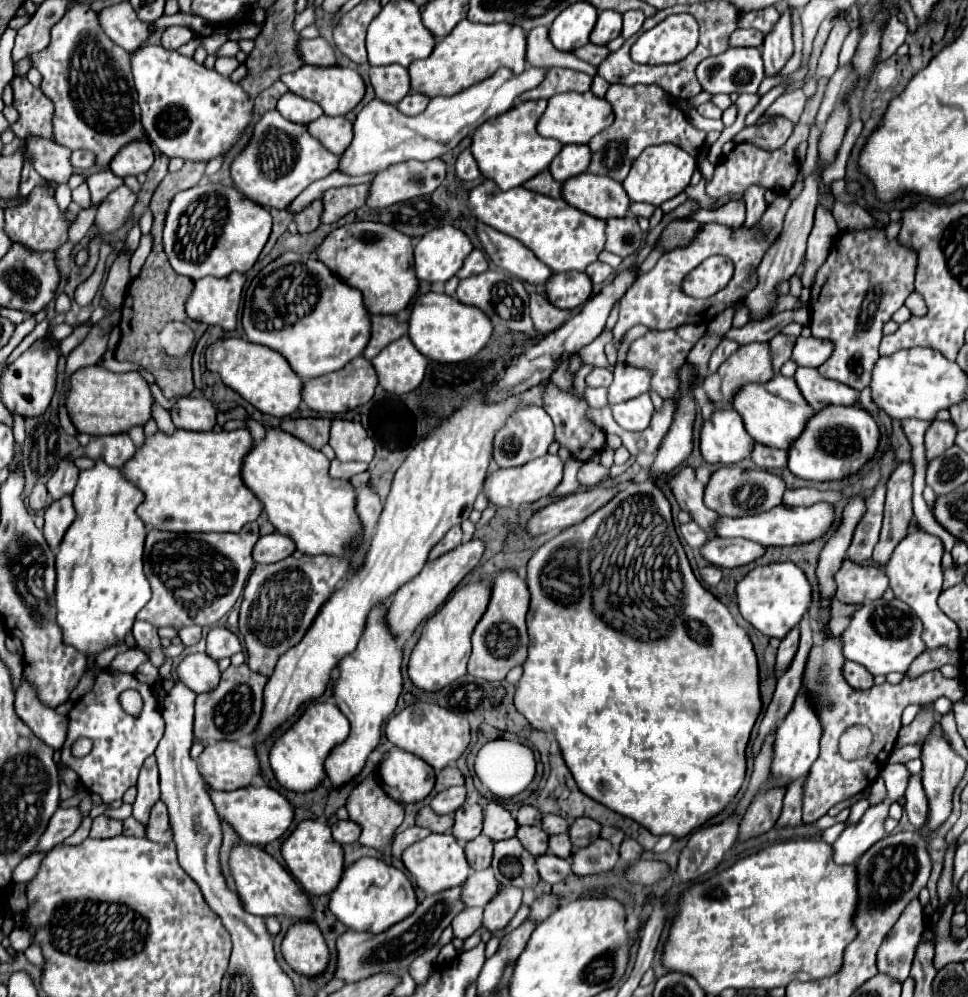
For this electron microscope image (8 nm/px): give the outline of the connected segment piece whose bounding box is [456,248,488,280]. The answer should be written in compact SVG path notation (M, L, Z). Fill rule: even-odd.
M474 250L468 258L466 258L466 262L464 262L464 266L460 268L460 272L456 274L460 280L462 278L468 278L468 276L474 276L474 274L480 274L480 272L486 272L488 270L488 260L486 260L486 254L482 252L482 250Z

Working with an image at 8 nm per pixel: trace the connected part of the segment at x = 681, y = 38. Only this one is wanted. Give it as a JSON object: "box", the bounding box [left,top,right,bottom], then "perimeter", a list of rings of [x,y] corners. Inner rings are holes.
{"box":[630,14,698,64],"perimeter":[[[674,14],[652,30],[644,32],[631,47],[630,56],[638,64],[672,64],[686,58],[698,44],[698,22],[690,14]]]}

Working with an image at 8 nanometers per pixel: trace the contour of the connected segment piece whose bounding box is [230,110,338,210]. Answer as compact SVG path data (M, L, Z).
M268 110L254 124L252 138L246 148L234 158L230 166L230 176L236 190L242 192L248 200L280 210L286 208L306 186L332 174L336 166L336 154L328 152L318 140L314 140L308 134L306 126L286 120L278 110Z

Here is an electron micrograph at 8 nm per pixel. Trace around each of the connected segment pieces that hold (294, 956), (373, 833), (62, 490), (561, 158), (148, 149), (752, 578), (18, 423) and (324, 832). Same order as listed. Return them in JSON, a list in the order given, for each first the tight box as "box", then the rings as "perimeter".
[{"box":[282,920,330,976],"perimeter":[[[300,920],[286,930],[282,940],[284,960],[304,976],[320,974],[330,958],[320,928],[312,920]]]},{"box":[346,774,404,858],"perimeter":[[[368,774],[362,782],[358,782],[350,790],[348,800],[346,800],[346,810],[348,810],[348,816],[362,828],[360,844],[372,846],[376,850],[382,850],[384,856],[390,858],[392,834],[402,824],[404,810],[402,810],[402,804],[398,804],[394,798],[388,798],[388,794],[384,792],[384,788],[380,786],[380,782],[378,782],[378,778],[374,774]]]},{"box":[48,458,80,500],"perimeter":[[[64,458],[60,464],[58,464],[58,468],[56,468],[56,472],[52,474],[52,478],[48,480],[48,492],[50,492],[50,496],[52,496],[52,500],[58,500],[58,498],[62,498],[62,496],[66,496],[66,494],[72,494],[72,490],[74,490],[74,486],[76,486],[76,478],[78,478],[78,474],[80,474],[80,468],[74,464],[74,460],[70,460],[70,458]]]},{"box":[550,144,590,182],"perimeter":[[[568,144],[552,160],[550,172],[558,182],[566,182],[578,174],[584,174],[590,166],[590,148],[586,144]]]},{"box":[110,142,154,176],"perimeter":[[[130,142],[128,146],[124,146],[124,150],[120,150],[116,154],[116,158],[112,158],[110,162],[110,170],[120,176],[138,176],[138,174],[146,174],[154,164],[154,152],[152,146],[148,142]]]},{"box":[736,562,812,638],"perimeter":[[[792,562],[758,566],[744,576],[744,580],[736,586],[738,592],[738,608],[740,614],[762,634],[784,638],[788,630],[798,626],[808,608],[812,606],[812,586],[806,574]]]},{"box":[12,414,26,446],"perimeter":[[[12,414],[12,417],[14,419],[14,426],[13,426],[14,439],[21,446],[23,446],[24,440],[26,439],[25,420],[22,416],[17,414]]]},{"box":[282,820,344,896],"perimeter":[[[318,820],[300,822],[296,830],[284,840],[282,856],[292,876],[312,896],[324,896],[334,892],[344,874],[344,848],[332,840],[330,826]]]}]

